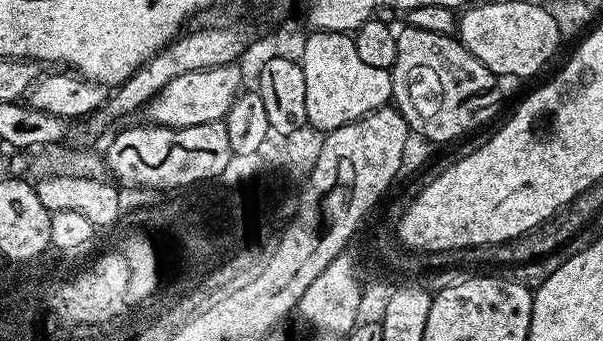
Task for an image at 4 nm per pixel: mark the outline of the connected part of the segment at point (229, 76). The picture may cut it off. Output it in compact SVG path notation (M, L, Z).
M239 65L219 66L186 72L186 76L174 76L164 88L148 101L147 121L157 126L190 128L194 124L219 122L228 113L234 100L240 97L244 78L240 75Z

